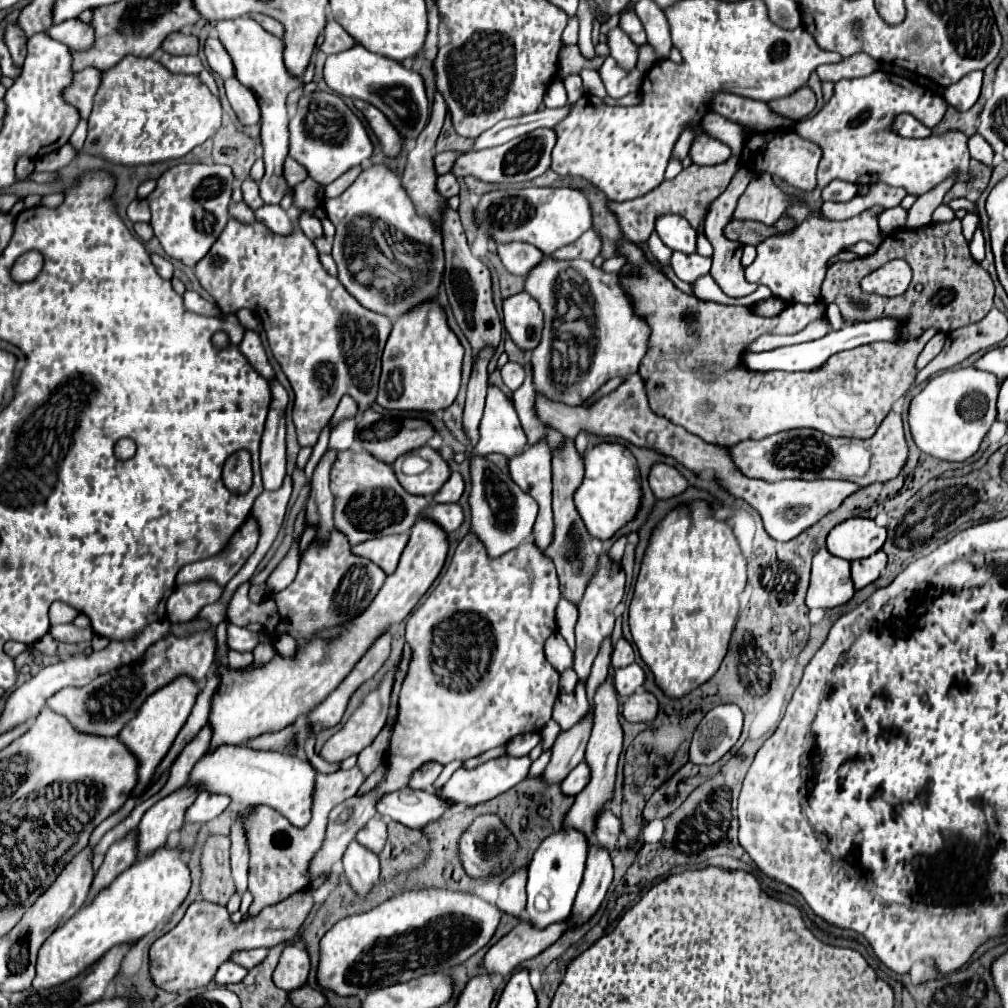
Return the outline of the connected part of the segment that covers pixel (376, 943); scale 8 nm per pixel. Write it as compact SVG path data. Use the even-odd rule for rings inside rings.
M416 889L416 891L402 891L382 905L346 917L338 921L320 941L320 967L318 967L318 981L322 987L336 991L338 995L354 995L364 999L370 991L378 991L382 987L402 983L408 979L416 979L426 973L436 971L452 971L456 965L470 959L482 947L490 943L494 937L498 923L500 923L500 909L476 895L462 893L462 891L448 891L448 889Z

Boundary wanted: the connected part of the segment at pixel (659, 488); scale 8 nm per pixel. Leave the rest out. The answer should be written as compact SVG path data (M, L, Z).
M656 463L650 471L650 487L654 491L654 495L662 501L670 499L670 497L678 497L688 489L688 481L670 465L666 463Z

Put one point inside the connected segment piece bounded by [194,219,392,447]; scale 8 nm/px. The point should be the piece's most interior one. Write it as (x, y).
(318, 332)

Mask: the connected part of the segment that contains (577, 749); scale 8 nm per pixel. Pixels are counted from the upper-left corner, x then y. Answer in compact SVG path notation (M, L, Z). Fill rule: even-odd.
M592 713L570 731L562 731L552 747L552 757L542 777L546 783L562 783L566 775L584 759L586 743L592 731Z

